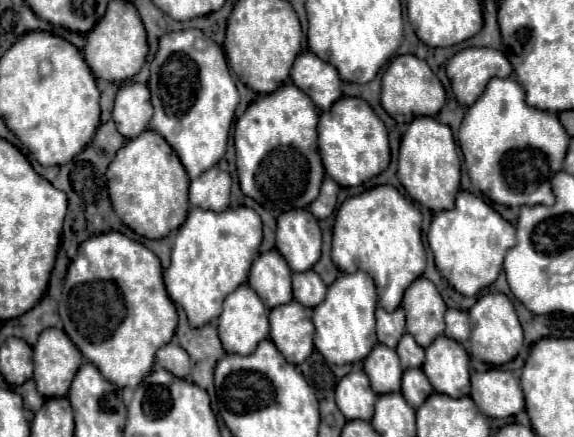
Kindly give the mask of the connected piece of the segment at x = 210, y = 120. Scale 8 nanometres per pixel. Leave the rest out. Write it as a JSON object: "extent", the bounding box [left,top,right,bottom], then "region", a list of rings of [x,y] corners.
{"extent":[147,29,239,179],"region":[[[199,29],[163,35],[151,63],[151,79],[147,85],[155,107],[151,129],[163,135],[175,149],[189,177],[195,179],[203,171],[215,167],[225,155],[235,109],[239,105],[239,93],[221,47]]]}

